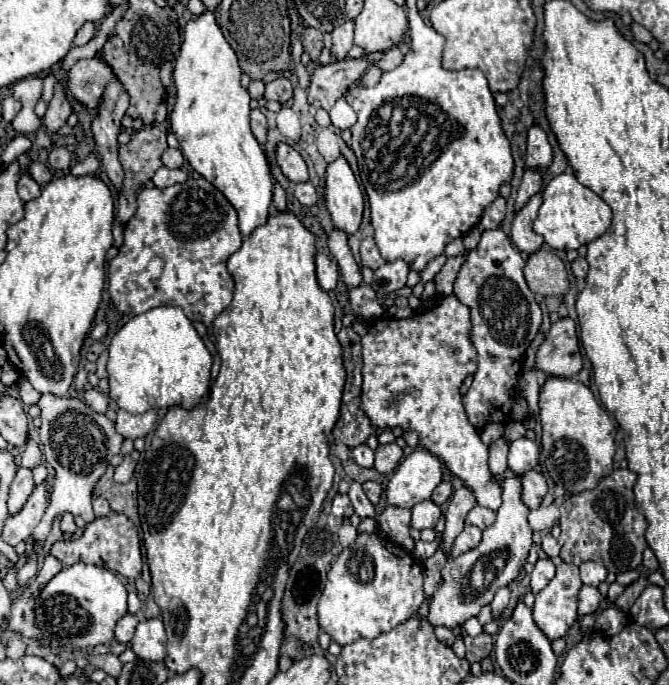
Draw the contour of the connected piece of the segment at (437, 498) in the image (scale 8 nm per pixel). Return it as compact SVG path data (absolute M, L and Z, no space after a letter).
M440 482L436 486L436 490L432 492L432 502L438 504L438 506L442 506L442 504L448 502L450 496L452 496L452 484L450 482Z

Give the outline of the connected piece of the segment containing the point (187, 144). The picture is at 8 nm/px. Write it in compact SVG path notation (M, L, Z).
M206 10L190 20L184 26L180 56L174 62L172 78L178 94L170 126L190 166L228 198L238 212L242 236L250 236L268 220L274 182L266 156L250 132L250 96L240 86L240 76L236 52L220 32L214 12Z

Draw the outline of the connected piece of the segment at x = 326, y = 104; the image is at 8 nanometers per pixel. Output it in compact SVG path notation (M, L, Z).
M372 52L358 60L346 58L326 66L318 66L310 76L308 104L330 110L334 102L342 98L346 90L358 82L358 78L368 70L368 66L376 64L382 56L384 52Z

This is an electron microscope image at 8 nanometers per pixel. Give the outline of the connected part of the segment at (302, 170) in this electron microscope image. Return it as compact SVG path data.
M278 144L276 150L276 160L278 166L282 170L282 174L292 180L292 182L306 182L308 180L308 170L306 170L306 162L302 160L302 156L288 144Z

